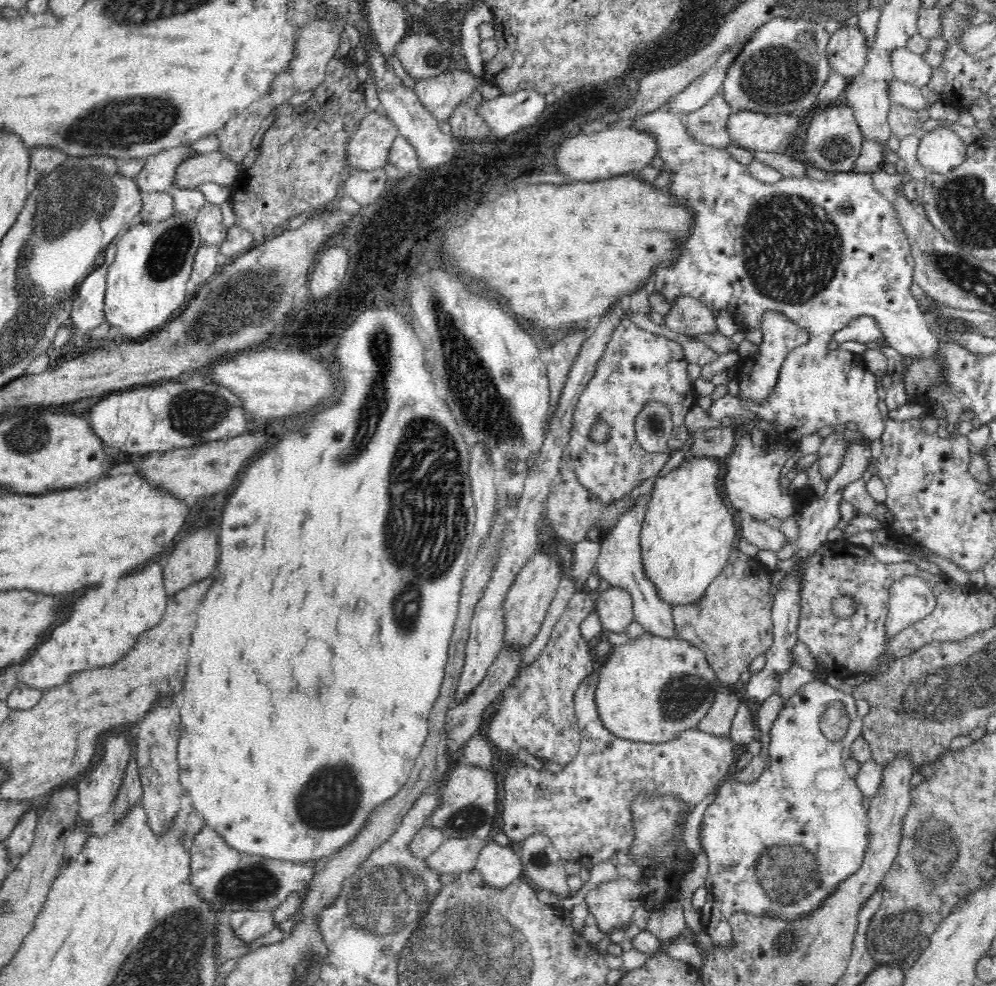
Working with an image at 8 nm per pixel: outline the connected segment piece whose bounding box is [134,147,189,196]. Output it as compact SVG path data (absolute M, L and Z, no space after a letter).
M171 147L159 154L146 156L144 166L136 175L134 183L140 196L153 192L166 193L170 190L174 165L182 158L188 158L185 150L180 147Z

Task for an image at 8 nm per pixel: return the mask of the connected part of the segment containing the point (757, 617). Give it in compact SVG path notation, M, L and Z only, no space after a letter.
M735 548L724 569L711 582L700 601L692 605L673 608L680 639L686 640L694 648L702 650L723 685L737 682L740 674L748 669L752 660L758 658L760 654L764 654L772 644L774 622L771 612L774 598L770 588L771 571L755 557L745 556Z

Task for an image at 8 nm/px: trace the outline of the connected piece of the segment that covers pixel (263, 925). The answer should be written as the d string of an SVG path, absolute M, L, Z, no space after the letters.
M243 910L231 912L227 919L227 928L234 937L244 944L258 940L274 930L274 919L271 911Z

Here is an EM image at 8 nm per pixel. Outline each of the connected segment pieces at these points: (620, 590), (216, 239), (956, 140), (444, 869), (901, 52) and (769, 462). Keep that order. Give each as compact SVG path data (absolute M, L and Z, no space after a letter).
M611 585L600 593L594 604L594 611L602 623L603 632L621 634L635 622L633 613L633 598L623 587Z
M205 202L193 219L201 244L216 247L224 240L227 228L222 223L219 206Z
M948 127L921 131L918 136L918 162L926 170L944 174L965 162L967 145Z
M480 837L445 838L434 852L424 858L423 866L436 875L475 867L478 854L485 843L486 840Z
M908 46L895 47L885 52L894 78L925 88L931 78L931 66L925 62L921 53L910 51Z
M757 421L744 426L744 431L739 435L735 449L727 456L728 464L724 464L722 474L722 490L734 509L762 521L767 521L771 515L778 515L784 520L793 515L793 500L785 491L785 484L779 478L779 472L784 462L790 459L797 447L786 448L782 444L768 445L762 449L752 443L747 434L750 429L757 427Z

